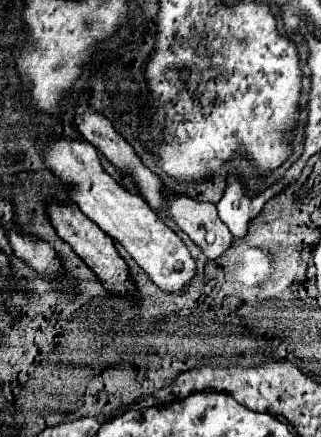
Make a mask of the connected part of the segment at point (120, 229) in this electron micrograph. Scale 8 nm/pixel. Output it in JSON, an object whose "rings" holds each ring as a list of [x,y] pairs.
{"rings":[[[58,141],[46,151],[46,165],[74,187],[72,197],[80,211],[114,241],[118,241],[150,275],[150,279],[156,281],[158,287],[170,293],[178,293],[188,285],[188,281],[194,277],[196,265],[180,237],[158,219],[158,215],[140,195],[128,193],[108,173],[104,173],[96,149],[90,143]]]}

